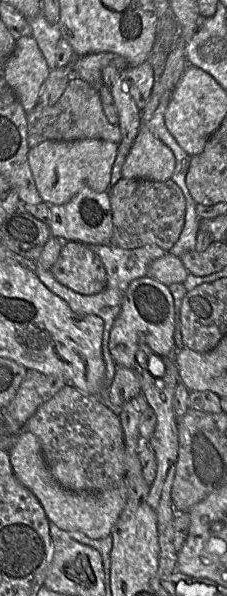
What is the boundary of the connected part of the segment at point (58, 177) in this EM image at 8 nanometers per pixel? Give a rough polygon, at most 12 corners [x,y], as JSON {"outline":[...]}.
{"outline":[[45,141],[28,161],[42,202],[108,192],[119,144]]}

